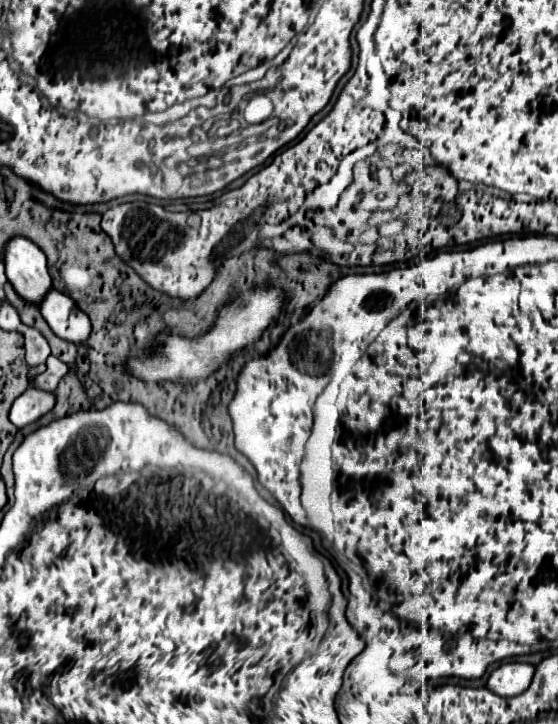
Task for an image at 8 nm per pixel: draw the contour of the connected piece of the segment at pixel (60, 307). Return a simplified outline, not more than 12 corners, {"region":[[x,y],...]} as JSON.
{"region":[[50,290],[40,312],[58,338],[84,344],[90,320],[70,296]]}

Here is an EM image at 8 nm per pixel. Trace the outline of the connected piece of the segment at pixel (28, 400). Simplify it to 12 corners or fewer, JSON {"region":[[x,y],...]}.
{"region":[[28,386],[14,400],[16,428],[32,424],[56,406],[54,392]]}

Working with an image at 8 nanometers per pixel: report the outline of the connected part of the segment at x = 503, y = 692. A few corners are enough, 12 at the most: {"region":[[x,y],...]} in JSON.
{"region":[[502,664],[488,678],[498,696],[518,696],[534,678],[532,664]]}

